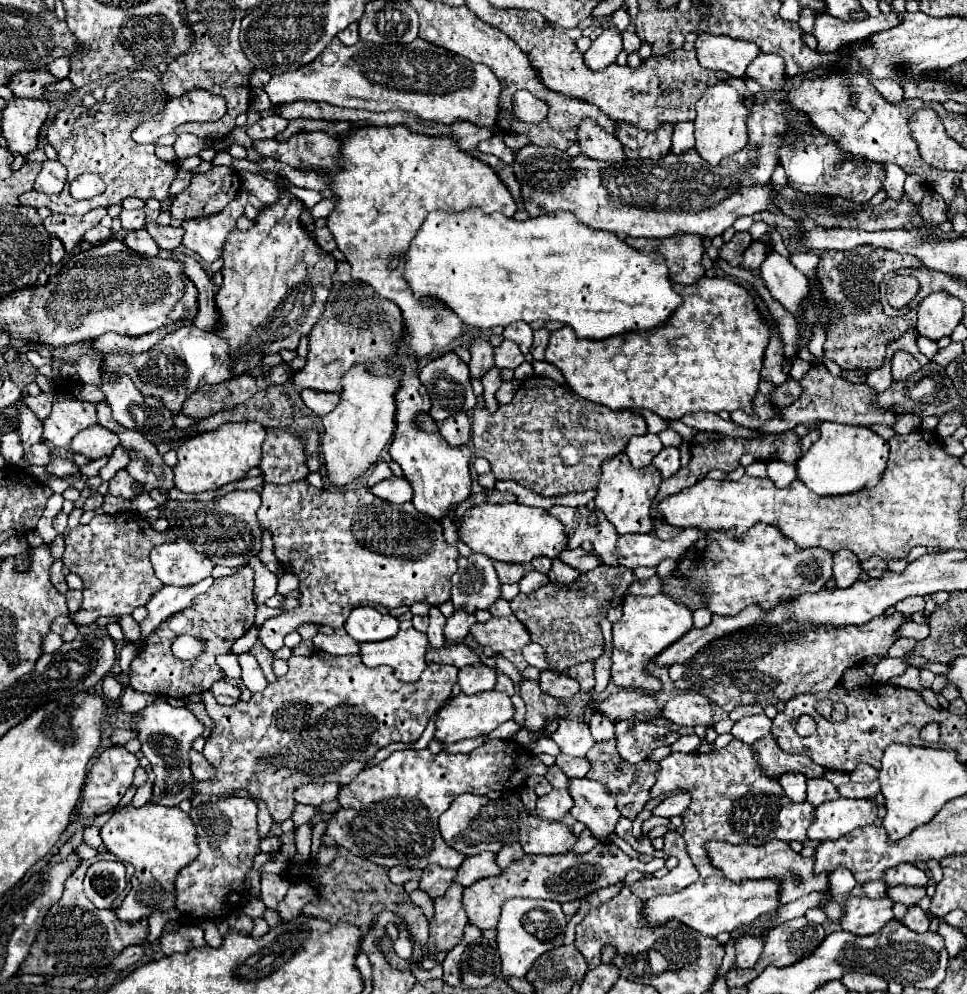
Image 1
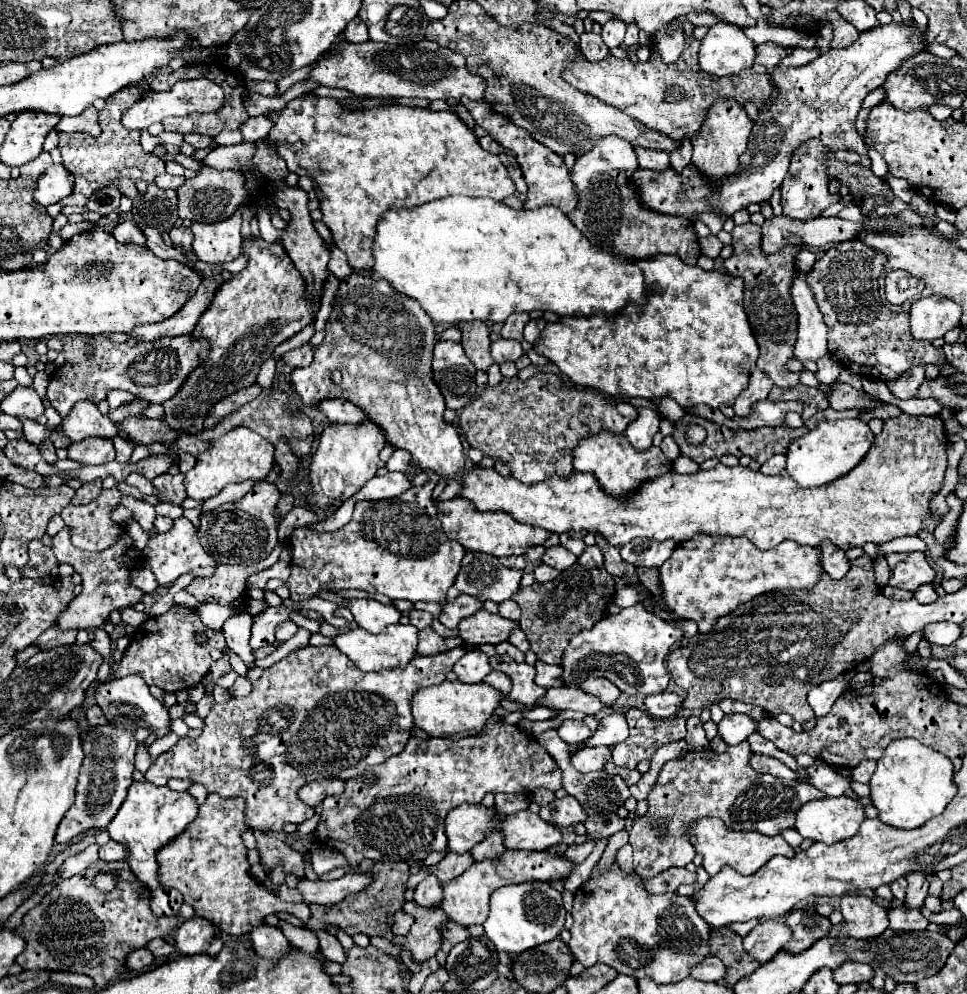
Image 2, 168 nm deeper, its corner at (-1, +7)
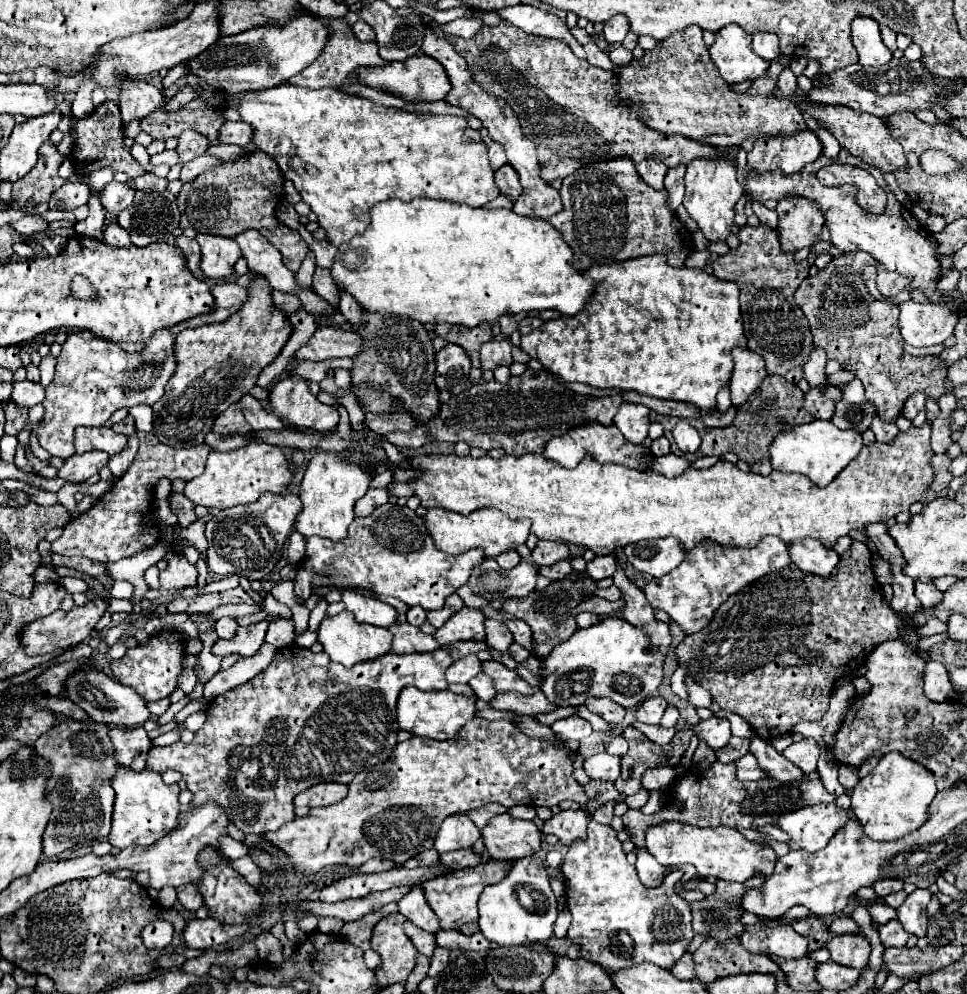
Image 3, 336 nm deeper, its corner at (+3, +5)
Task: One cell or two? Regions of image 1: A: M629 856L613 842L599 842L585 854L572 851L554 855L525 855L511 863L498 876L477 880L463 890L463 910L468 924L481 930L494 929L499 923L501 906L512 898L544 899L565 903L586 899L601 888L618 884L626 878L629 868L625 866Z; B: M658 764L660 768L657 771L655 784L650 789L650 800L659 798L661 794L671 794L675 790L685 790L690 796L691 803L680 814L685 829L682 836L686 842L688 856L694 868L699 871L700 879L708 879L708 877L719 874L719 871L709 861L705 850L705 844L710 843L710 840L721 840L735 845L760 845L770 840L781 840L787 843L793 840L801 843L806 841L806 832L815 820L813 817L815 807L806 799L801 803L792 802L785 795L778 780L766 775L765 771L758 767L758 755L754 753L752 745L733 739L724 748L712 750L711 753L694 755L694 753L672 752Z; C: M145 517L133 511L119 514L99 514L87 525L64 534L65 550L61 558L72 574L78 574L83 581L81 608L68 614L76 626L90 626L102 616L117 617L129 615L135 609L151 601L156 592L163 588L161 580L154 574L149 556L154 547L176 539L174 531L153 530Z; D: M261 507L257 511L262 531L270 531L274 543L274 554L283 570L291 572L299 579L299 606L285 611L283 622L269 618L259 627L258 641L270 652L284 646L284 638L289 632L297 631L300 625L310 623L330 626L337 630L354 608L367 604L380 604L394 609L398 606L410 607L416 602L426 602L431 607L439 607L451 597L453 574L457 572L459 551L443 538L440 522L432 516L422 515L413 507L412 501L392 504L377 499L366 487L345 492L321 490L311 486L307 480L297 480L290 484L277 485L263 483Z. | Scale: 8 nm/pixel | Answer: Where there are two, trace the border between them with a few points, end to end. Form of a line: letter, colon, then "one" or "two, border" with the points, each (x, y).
A: one
B: one
C: one
D: one

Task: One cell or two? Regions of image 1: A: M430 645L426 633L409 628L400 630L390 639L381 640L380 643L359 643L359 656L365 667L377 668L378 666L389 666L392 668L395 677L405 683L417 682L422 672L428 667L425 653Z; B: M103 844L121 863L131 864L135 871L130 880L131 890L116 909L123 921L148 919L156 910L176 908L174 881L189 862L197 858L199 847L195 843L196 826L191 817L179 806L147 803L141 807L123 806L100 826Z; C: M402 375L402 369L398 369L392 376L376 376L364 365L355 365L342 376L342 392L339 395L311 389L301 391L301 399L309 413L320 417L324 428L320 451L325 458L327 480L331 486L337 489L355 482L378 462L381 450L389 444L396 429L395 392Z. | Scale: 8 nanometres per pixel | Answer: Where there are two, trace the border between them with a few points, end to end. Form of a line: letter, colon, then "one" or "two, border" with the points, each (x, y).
A: one
B: one
C: two, border (339, 395), (339, 401), (322, 419)

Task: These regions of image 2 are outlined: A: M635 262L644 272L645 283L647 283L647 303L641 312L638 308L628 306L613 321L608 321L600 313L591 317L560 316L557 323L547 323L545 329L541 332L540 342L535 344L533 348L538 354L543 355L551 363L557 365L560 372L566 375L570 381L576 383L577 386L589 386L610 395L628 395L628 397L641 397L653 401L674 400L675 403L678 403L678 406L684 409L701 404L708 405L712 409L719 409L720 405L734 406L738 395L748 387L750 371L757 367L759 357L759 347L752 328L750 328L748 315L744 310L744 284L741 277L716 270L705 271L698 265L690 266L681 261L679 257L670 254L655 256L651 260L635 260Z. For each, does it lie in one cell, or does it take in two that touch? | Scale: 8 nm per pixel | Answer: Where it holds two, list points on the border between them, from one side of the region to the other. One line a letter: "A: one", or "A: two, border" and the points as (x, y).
A: one

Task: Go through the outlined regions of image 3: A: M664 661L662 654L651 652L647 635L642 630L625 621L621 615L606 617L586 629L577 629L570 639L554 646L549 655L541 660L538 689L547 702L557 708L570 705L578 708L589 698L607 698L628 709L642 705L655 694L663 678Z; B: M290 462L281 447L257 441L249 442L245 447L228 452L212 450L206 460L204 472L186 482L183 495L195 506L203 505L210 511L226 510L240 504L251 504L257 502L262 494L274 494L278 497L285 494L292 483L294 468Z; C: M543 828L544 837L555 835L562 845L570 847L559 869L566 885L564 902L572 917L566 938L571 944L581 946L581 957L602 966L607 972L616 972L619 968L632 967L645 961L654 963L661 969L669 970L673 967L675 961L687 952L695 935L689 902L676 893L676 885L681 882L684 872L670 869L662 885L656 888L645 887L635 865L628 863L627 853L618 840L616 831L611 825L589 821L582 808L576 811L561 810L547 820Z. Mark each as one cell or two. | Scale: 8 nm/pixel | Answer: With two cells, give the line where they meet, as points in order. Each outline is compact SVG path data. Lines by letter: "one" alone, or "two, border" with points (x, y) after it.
A: one
B: one
C: two, border (589, 821), (587, 823), (585, 840), (574, 841), (569, 846)

